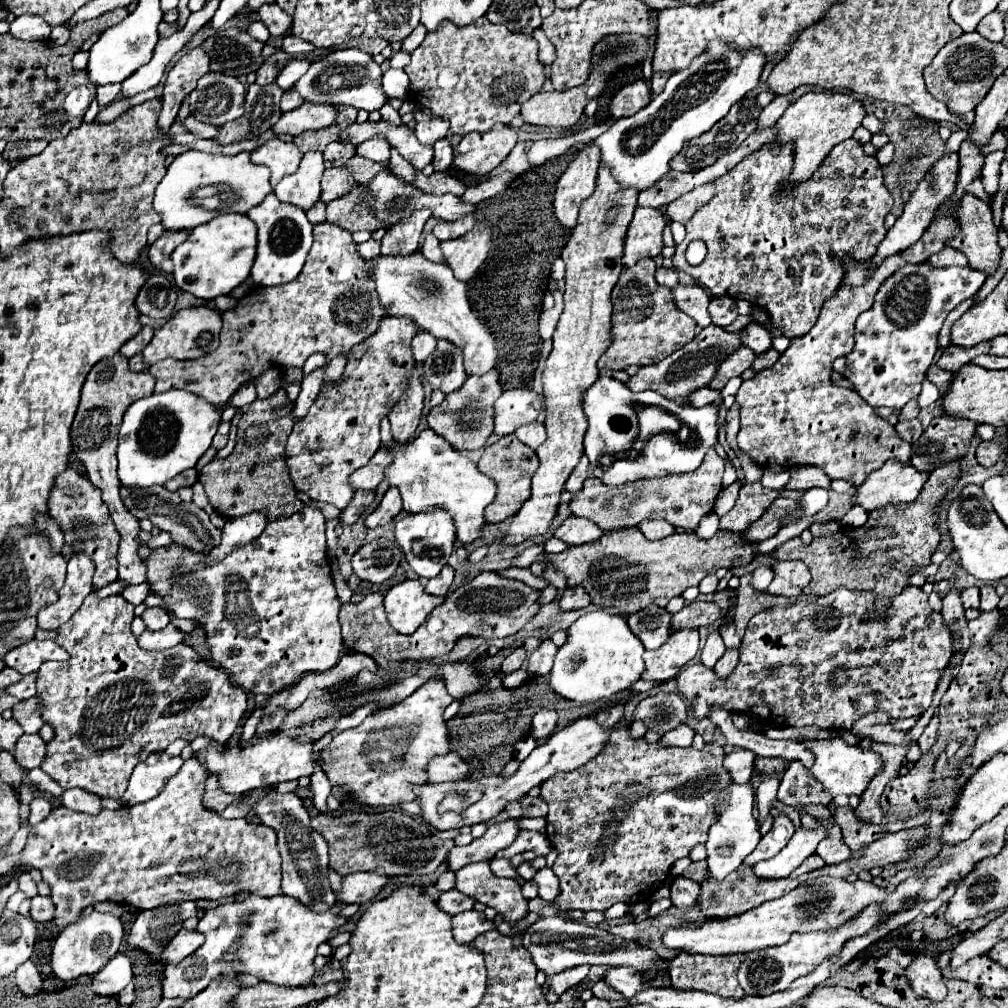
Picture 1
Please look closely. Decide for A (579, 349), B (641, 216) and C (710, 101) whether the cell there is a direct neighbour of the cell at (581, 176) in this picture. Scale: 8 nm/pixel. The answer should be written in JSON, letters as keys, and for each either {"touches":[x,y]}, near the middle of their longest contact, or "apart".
{"A":{"touches":[586,198]},"B":"apart","C":{"touches":[599,152]}}

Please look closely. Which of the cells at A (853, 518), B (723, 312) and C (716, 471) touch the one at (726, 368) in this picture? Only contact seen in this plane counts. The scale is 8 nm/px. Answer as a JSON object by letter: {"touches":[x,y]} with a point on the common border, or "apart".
{"A":"apart","B":"apart","C":"apart"}

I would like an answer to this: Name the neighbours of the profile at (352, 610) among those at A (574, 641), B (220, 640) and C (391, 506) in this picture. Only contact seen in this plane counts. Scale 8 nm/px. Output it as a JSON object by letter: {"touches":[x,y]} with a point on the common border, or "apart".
{"A":"apart","B":{"touches":[340,628]},"C":"apart"}

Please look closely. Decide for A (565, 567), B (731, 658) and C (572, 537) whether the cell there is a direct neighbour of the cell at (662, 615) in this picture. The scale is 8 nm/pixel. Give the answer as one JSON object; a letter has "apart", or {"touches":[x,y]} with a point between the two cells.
{"A":{"touches":[646,606]},"B":"apart","C":"apart"}

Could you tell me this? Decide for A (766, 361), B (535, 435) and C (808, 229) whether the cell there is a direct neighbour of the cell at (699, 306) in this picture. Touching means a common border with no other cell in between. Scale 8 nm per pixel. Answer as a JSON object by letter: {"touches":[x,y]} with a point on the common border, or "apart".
{"A":"apart","B":"apart","C":{"touches":[705,288]}}

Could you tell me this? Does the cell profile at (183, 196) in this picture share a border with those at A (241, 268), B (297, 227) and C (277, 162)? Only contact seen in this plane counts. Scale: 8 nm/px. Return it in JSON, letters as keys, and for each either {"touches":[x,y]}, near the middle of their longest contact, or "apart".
{"A":{"touches":[217,216]},"B":{"touches":[260,202]},"C":{"touches":[265,166]}}

